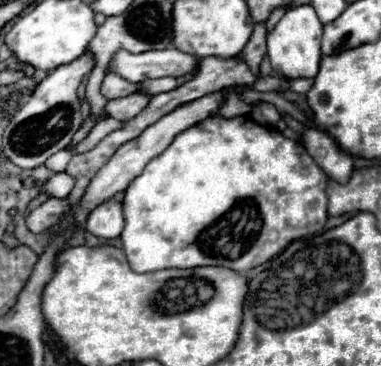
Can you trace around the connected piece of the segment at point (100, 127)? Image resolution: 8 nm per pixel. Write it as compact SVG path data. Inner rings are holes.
M100 118L100 122L92 128L92 132L78 144L78 148L76 148L76 152L84 152L84 150L90 150L96 142L100 142L108 132L112 132L114 128L120 128L122 124L120 124L120 120L114 120L114 118L106 118L106 120L102 120Z

